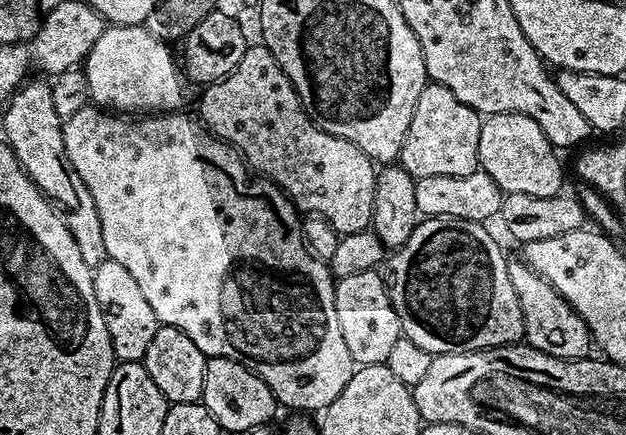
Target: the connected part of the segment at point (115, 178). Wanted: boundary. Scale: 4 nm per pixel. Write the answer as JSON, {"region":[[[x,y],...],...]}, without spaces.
{"region":[[[87,104],[77,115],[66,118],[63,123],[65,151],[69,155],[69,163],[73,163],[73,171],[81,175],[81,183],[89,187],[89,195],[93,195],[93,203],[97,203],[97,215],[101,215],[101,232],[105,238],[102,252],[110,260],[121,263],[121,267],[129,270],[129,275],[137,279],[137,287],[141,287],[149,307],[157,315],[160,325],[172,325],[180,329],[208,359],[224,357],[233,359],[253,371],[273,391],[276,402],[287,409],[299,409],[304,414],[322,411],[329,408],[333,399],[345,391],[345,383],[349,383],[357,366],[349,355],[349,347],[345,347],[345,338],[341,335],[341,323],[337,323],[337,307],[335,306],[335,282],[330,264],[324,258],[315,256],[303,236],[303,221],[295,204],[283,194],[279,186],[266,179],[253,175],[246,161],[239,152],[216,137],[198,116],[187,111],[160,113],[158,115],[120,115],[94,104]]]}

